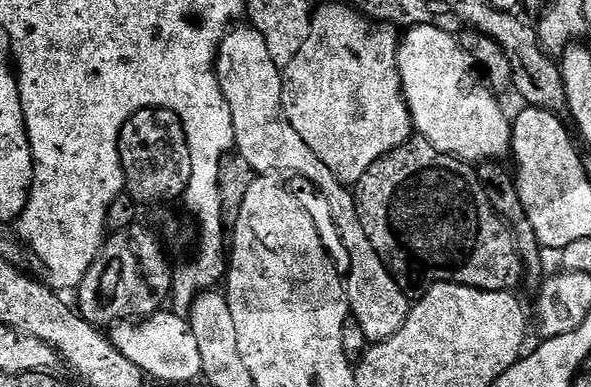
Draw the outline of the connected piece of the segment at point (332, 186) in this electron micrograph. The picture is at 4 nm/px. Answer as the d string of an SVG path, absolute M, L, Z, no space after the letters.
M243 23L232 28L219 44L217 62L219 85L225 99L231 104L233 129L235 131L235 149L243 156L243 161L259 175L271 175L280 169L283 173L296 173L307 181L319 185L327 205L331 208L331 217L335 220L335 229L343 240L343 249L351 260L351 266L345 269L347 303L350 316L361 323L368 342L378 343L397 335L405 327L405 319L411 313L412 302L408 294L393 279L385 263L373 251L365 227L361 227L359 212L355 206L355 194L343 182L337 180L333 171L309 151L305 139L293 131L289 119L283 113L283 73L273 63L269 47L265 44L265 35Z

